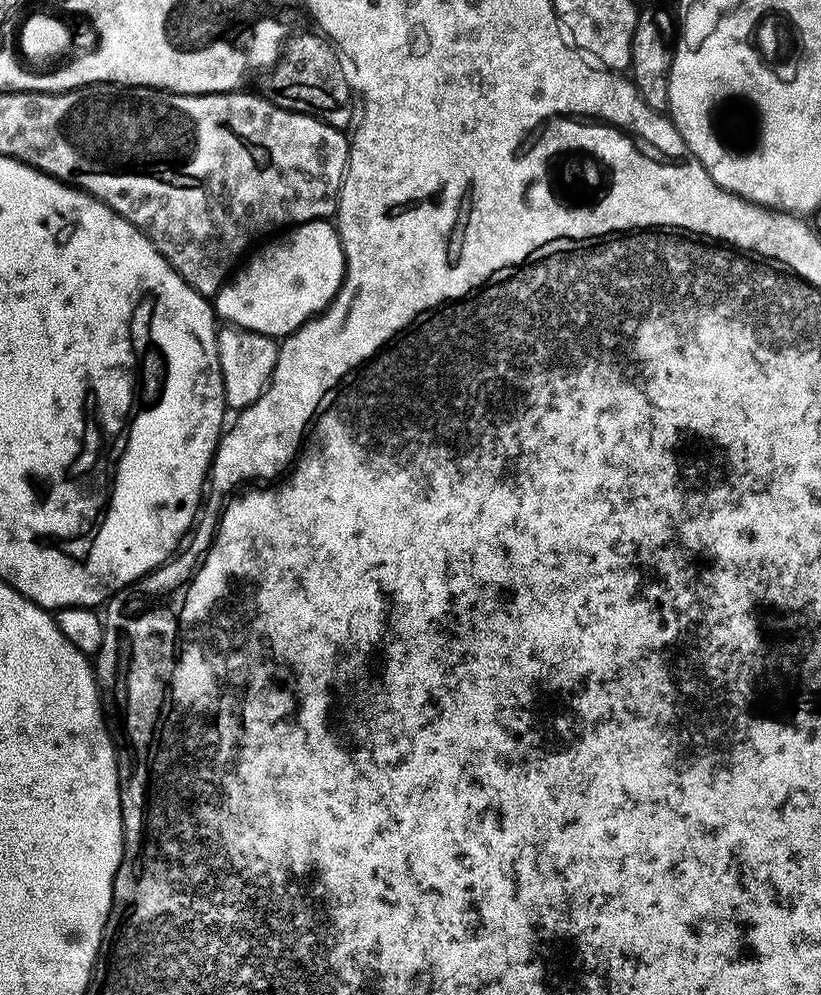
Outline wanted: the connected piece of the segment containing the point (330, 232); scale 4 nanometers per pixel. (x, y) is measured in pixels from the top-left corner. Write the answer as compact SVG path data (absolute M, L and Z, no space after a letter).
M328 220L297 224L276 239L243 261L239 271L216 293L214 311L229 325L283 338L297 332L307 320L319 316L332 303L344 280L344 251L339 232Z

